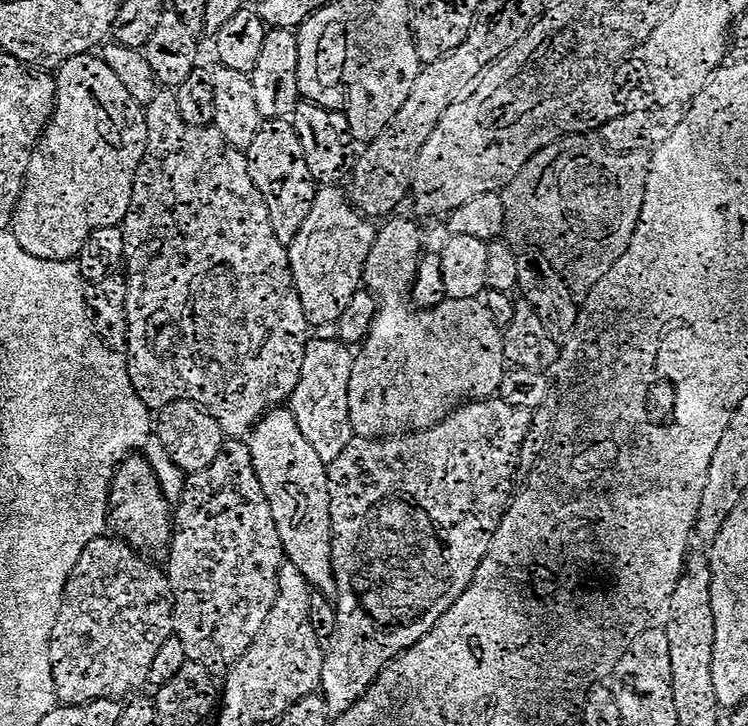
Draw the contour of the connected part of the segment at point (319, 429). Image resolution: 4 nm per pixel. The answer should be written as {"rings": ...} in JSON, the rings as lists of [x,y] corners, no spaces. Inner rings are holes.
{"rings":[[[313,339],[306,350],[302,378],[290,401],[290,411],[296,417],[306,442],[314,446],[318,458],[322,458],[328,466],[332,466],[332,463],[347,450],[348,443],[354,440],[350,422],[354,356],[348,352],[351,352],[349,345],[339,339]]]}

